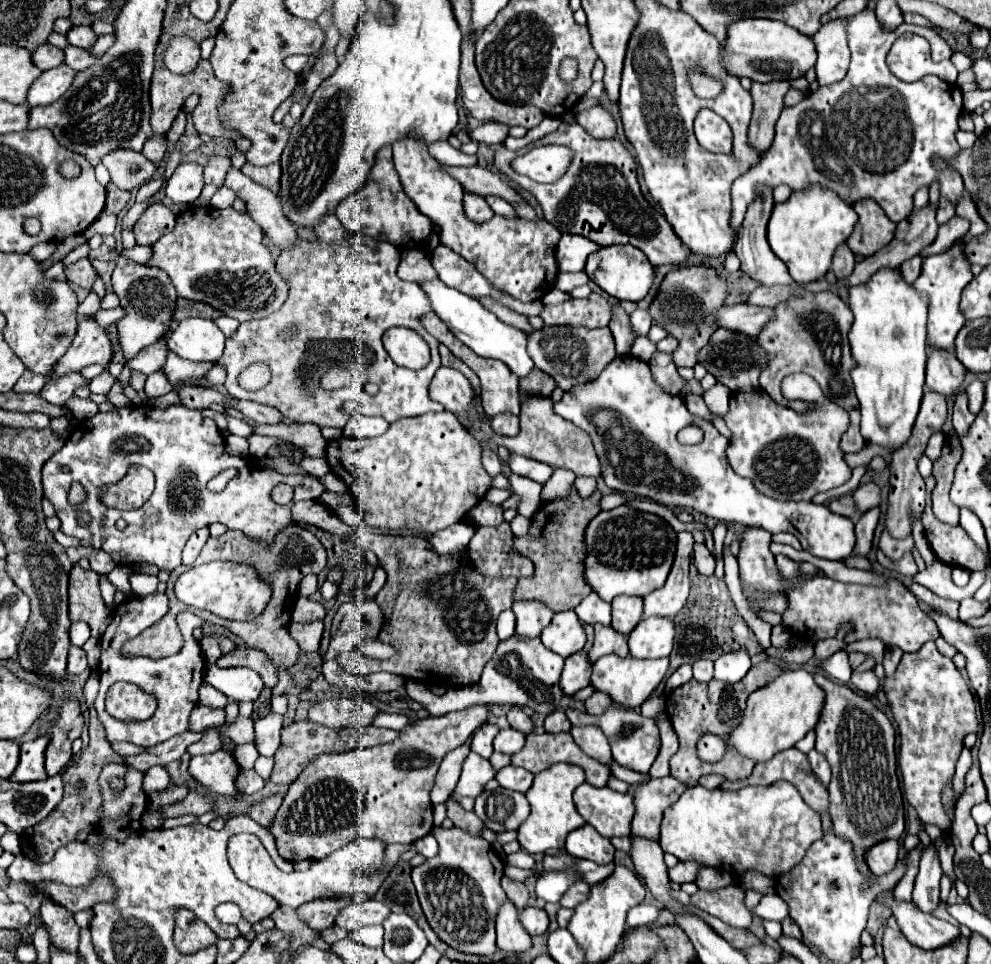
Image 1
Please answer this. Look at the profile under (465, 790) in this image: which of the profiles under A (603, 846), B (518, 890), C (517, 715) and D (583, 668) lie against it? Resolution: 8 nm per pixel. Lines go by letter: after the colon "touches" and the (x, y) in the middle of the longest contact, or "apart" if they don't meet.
A: apart
B: apart
C: apart
D: apart

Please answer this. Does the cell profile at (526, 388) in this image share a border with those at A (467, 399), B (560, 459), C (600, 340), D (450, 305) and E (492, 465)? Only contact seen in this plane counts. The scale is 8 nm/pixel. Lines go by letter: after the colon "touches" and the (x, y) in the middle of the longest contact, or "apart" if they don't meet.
A: apart
B: touches (538, 397)
C: touches (548, 375)
D: touches (527, 375)
E: apart

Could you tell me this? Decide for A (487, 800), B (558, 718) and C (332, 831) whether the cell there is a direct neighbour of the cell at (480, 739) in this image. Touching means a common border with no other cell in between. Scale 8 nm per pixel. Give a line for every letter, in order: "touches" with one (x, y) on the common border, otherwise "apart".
A: apart
B: apart
C: touches (478, 727)

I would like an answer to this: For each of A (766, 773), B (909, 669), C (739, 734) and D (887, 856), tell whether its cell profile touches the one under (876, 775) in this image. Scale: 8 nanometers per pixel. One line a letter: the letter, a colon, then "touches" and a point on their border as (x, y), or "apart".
A: touches (830, 800)
B: touches (899, 777)
C: touches (823, 700)
D: touches (874, 844)

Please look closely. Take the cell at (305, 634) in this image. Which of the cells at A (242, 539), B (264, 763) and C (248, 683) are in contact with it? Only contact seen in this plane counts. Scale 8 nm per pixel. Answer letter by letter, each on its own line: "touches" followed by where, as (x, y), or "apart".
A: touches (293, 639)
B: apart
C: apart

